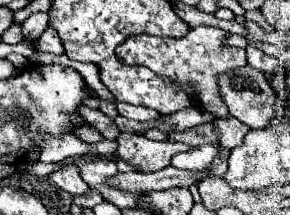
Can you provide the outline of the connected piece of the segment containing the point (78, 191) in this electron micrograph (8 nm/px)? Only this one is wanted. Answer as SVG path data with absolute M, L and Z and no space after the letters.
M70 165L70 167L64 167L64 169L58 169L58 171L52 171L48 175L50 181L54 181L58 187L62 187L64 191L72 193L72 195L82 195L86 193L86 183L84 179L80 177L80 171L76 165Z

